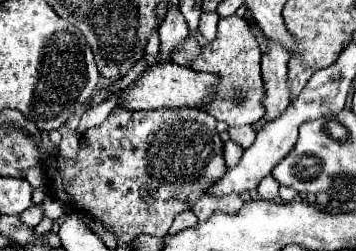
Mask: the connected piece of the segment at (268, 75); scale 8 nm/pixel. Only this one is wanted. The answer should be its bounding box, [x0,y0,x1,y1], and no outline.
[253,41,291,131]

